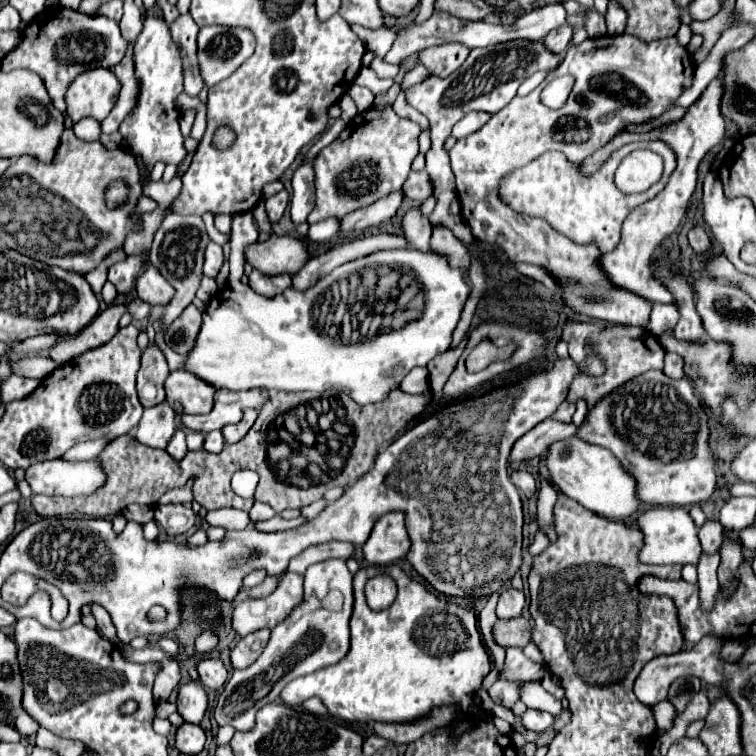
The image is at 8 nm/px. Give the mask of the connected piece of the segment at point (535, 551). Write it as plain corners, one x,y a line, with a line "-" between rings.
538,531
535,535
534,543
529,547
528,551
530,551
532,557
536,557
536,555
540,555
548,545
550,545
549,539
542,531

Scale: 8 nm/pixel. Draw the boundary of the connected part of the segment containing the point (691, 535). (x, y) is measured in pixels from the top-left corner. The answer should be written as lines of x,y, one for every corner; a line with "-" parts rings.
652,507
642,511
636,521
646,537
646,547
658,553
680,551
680,565
698,563
702,553
698,527
686,507

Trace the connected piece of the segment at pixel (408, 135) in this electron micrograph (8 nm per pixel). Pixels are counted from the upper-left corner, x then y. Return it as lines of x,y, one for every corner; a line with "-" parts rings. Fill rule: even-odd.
390,103
374,105
364,113
358,113
354,123
348,123
338,139
324,147
314,159
316,207
310,213
310,223
328,217
344,217
354,209
366,207
390,191
400,189
418,155
418,135
418,123
398,117

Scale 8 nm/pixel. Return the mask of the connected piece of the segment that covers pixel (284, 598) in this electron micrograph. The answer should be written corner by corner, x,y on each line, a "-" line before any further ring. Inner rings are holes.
286,571
278,589
262,599
248,597
234,609
232,627
240,637
254,633
256,629
274,629
284,621
296,605
302,601
302,575

